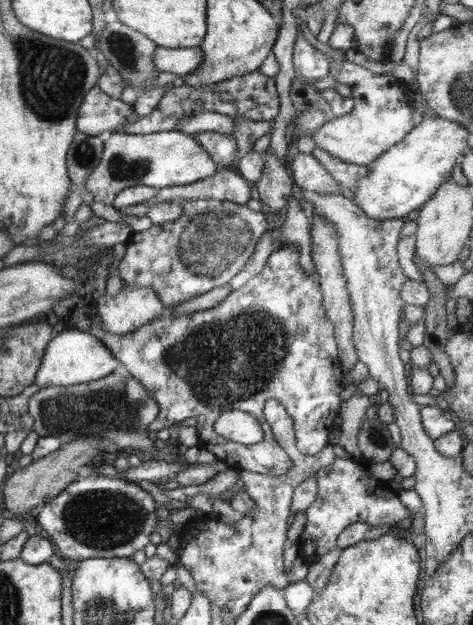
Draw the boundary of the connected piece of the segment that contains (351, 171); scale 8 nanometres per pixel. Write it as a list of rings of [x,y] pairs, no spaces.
[[[316,146],[311,154],[324,165],[324,169],[331,173],[338,184],[351,190],[356,186],[356,182],[360,181],[360,177],[368,174],[367,166],[346,163],[326,149],[320,149]]]

